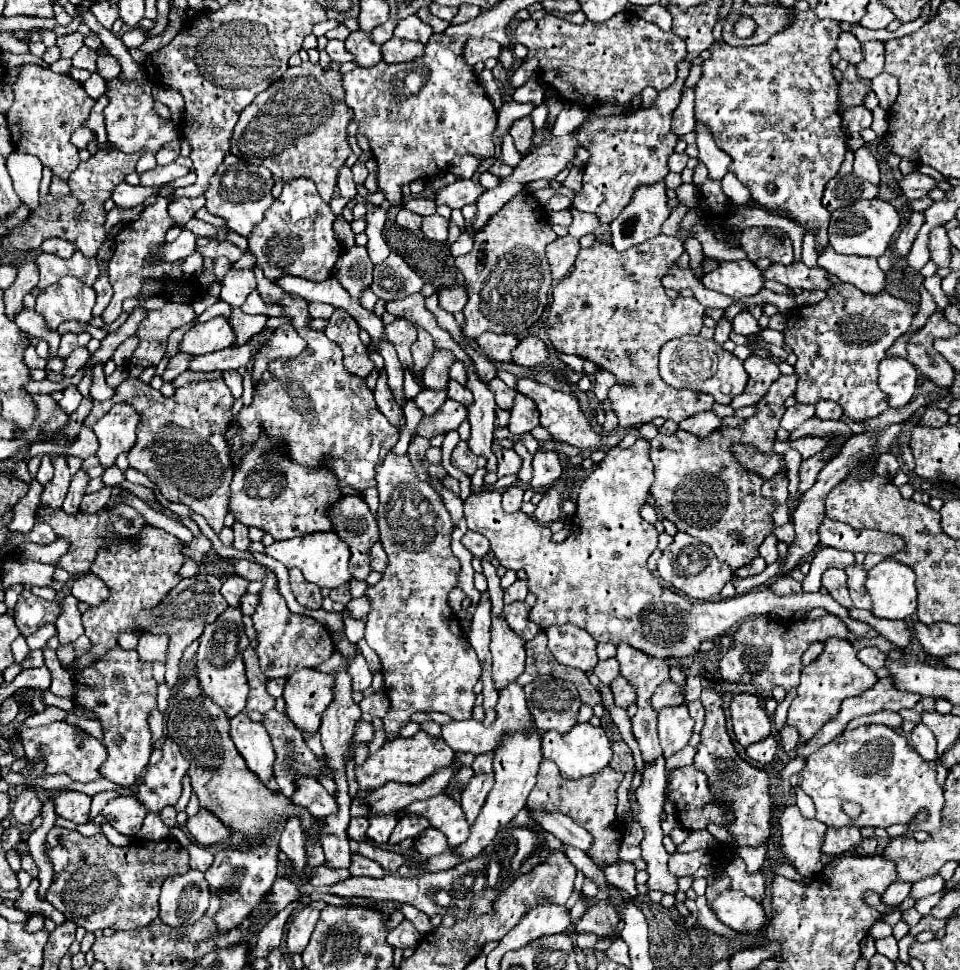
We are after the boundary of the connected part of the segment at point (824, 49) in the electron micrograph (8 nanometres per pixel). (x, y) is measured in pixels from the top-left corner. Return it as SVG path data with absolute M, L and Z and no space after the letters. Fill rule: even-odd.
M793 11L791 15L791 23L775 33L767 43L761 43L761 45L751 45L751 47L731 47L727 45L723 39L721 41L715 41L711 47L709 47L709 53L711 57L703 61L701 65L701 79L699 83L695 85L695 117L703 123L707 123L711 127L711 131L715 133L715 141L717 145L727 153L731 155L733 163L729 167L731 173L735 173L735 177L745 185L749 187L751 191L751 197L763 205L765 209L781 209L781 211L787 211L793 219L797 219L799 223L805 223L807 229L819 229L817 231L817 251L819 247L823 247L823 243L827 243L827 225L829 225L829 211L823 207L821 203L821 197L823 197L823 189L825 189L825 183L837 175L839 171L839 165L843 163L843 157L845 157L845 151L847 151L847 135L845 131L841 129L841 115L839 115L839 109L837 109L837 99L839 99L839 87L835 83L835 77L831 75L831 53L837 49L837 37L841 33L841 23L839 21L833 21L833 19L817 19L815 13L811 11Z

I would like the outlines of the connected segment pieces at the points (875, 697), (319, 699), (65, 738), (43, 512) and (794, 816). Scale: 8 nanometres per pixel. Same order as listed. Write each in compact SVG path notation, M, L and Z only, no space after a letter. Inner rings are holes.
M885 677L879 679L871 689L867 689L863 695L851 697L843 701L843 707L839 711L839 715L835 719L831 719L831 723L823 725L823 729L819 731L819 743L829 743L833 737L837 737L845 725L861 715L871 715L875 711L881 709L891 709L891 711L901 711L901 709L909 709L915 707L919 703L919 693L913 691L899 691L895 687L895 683L891 683L893 679Z
M303 667L295 671L285 683L283 699L287 703L287 717L307 731L317 731L323 711L333 699L335 677L317 669Z
M65 721L51 723L51 725L45 725L45 727L35 727L35 729L21 727L19 735L21 735L23 747L25 747L27 759L35 759L39 755L39 747L43 747L43 755L45 755L45 761L47 761L47 773L49 775L65 773L71 779L81 781L81 783L93 783L93 781L103 779L99 769L101 769L103 761L107 759L105 745L101 741L97 741L95 737L87 737L83 741L81 737L75 735L75 731Z
M119 505L115 511L107 511L101 509L99 513L87 515L87 513L79 513L79 515L67 515L65 511L47 511L45 507L39 507L39 517L43 517L57 535L61 535L63 539L71 541L71 549L59 559L59 565L69 573L69 575L87 575L91 571L91 563L95 559L97 549L101 547L101 535L107 531L117 531L123 535L135 535L139 533L139 527L145 523L145 519L129 505Z
M789 805L781 813L781 849L787 859L793 861L797 871L811 877L823 869L821 845L827 825L817 819L805 819L797 805Z

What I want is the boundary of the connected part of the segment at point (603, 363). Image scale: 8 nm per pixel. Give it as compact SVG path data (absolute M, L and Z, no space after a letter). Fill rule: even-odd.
M657 235L655 239L641 243L639 247L631 247L623 253L615 251L611 245L597 241L595 247L581 249L573 271L561 279L553 287L553 303L549 309L549 317L545 321L551 345L559 353L573 353L583 359L591 359L601 369L611 371L617 377L617 383L609 389L609 399L613 401L613 411L619 417L621 427L633 427L635 423L649 423L653 417L671 419L675 423L697 415L701 411L709 411L713 405L711 395L703 395L699 391L675 389L667 385L659 375L659 349L669 339L681 335L697 335L703 327L705 307L697 299L669 299L665 295L661 279L675 265L675 261L683 255L683 241L669 235ZM601 297L611 297L607 305L601 309Z

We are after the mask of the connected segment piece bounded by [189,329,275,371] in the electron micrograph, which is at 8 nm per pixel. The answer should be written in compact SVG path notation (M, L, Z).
M263 329L261 333L253 335L245 345L231 345L221 351L213 351L207 355L199 355L189 363L189 369L193 371L227 371L227 369L239 369L241 365L247 365L253 351L259 351L263 343L267 343L275 335L275 329Z

